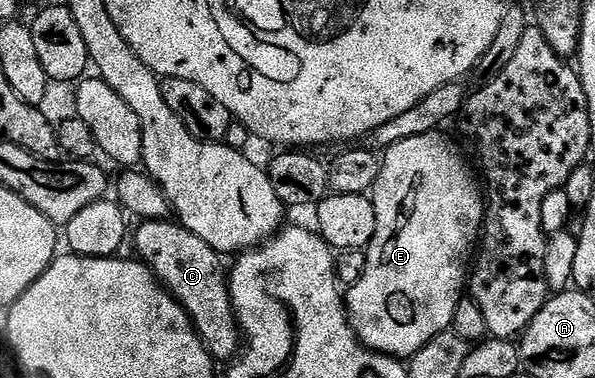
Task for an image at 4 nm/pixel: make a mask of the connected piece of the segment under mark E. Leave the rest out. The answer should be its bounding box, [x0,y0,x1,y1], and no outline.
[344,131,486,359]

